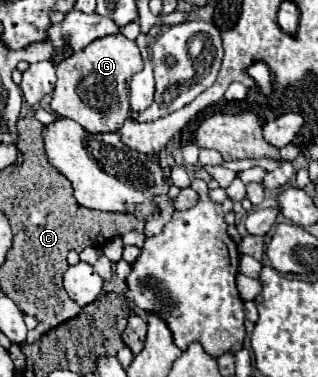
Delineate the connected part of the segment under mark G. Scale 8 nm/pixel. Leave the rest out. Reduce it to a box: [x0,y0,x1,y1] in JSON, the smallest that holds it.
[51,35,143,133]

